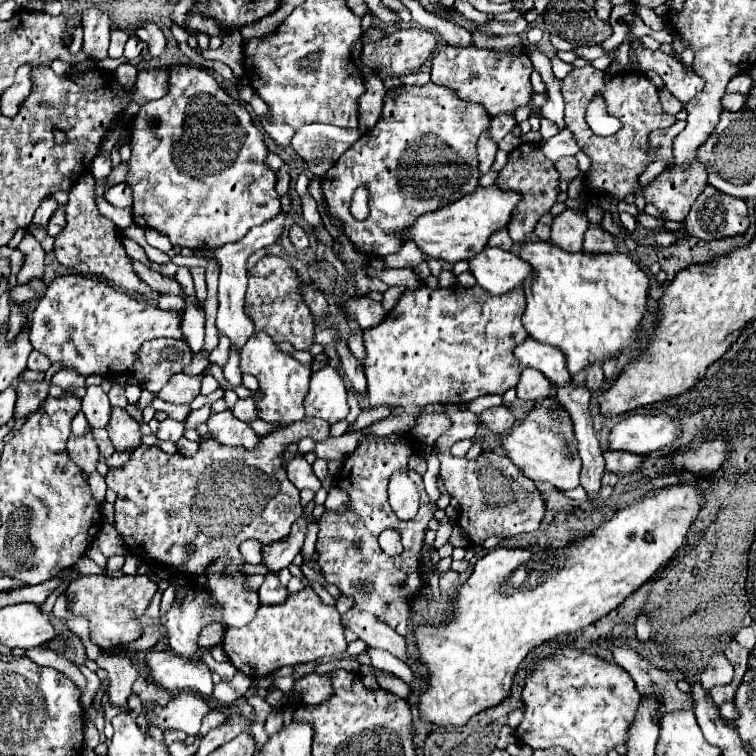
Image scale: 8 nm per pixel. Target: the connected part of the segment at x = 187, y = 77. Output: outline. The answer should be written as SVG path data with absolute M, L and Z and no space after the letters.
M194 65L172 67L170 89L158 99L140 107L130 125L132 157L126 183L132 187L132 219L142 229L166 233L172 245L190 249L216 249L240 241L252 227L262 225L280 213L280 195L274 191L276 173L264 165L268 149L262 131L254 125L246 107L218 89L208 69Z

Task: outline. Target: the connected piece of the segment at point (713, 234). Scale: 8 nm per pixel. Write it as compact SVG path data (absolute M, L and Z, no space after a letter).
M708 185L698 195L680 227L692 237L712 241L744 235L748 231L748 225L750 219L746 203L742 199L728 197Z

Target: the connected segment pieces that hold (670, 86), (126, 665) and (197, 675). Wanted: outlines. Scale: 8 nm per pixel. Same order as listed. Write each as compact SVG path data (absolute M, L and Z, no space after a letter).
M634 39L630 43L630 47L638 55L640 71L650 71L650 69L656 71L662 77L664 87L674 97L678 97L684 105L702 91L704 79L700 75L694 75L692 69L684 69L684 65L680 61L676 61L674 57L670 57L662 51L650 51L638 39Z
M100 651L96 663L108 671L110 703L116 707L126 707L126 701L132 695L132 683L138 679L138 665L130 657L110 651Z
M150 651L146 665L150 669L150 679L164 689L196 691L202 697L212 695L212 671L200 657L186 659L174 651Z

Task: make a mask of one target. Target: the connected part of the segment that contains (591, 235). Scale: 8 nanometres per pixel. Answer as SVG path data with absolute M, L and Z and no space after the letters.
M590 223L584 233L584 249L588 253L614 253L616 241L608 231Z

